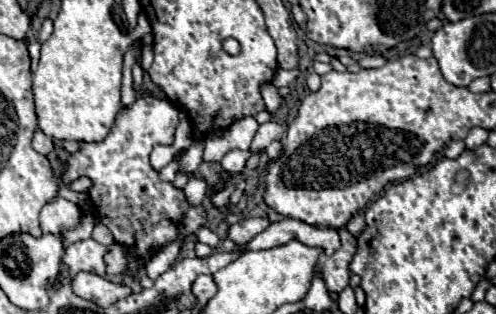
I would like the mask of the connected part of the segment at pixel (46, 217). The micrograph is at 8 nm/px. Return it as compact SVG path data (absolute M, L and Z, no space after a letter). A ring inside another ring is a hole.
M55 196L51 202L47 202L39 214L41 230L45 234L61 234L61 230L77 226L79 220L81 220L81 214L77 210L77 204L61 196Z

